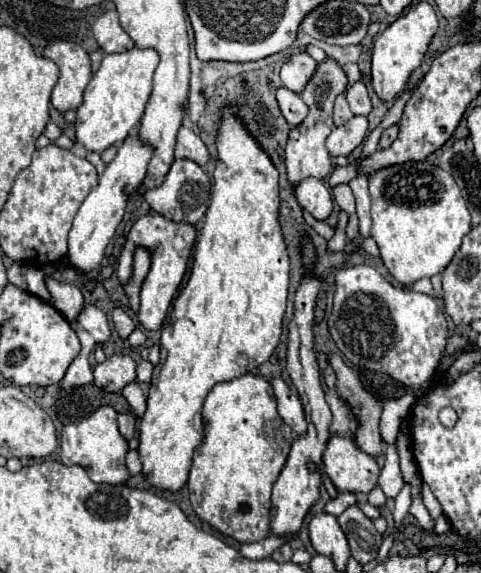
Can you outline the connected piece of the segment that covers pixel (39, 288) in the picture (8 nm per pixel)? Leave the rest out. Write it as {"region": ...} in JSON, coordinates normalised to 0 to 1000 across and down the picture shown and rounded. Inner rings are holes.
{"region":[[[54,473],[54,490],[58,490],[58,508],[67,511],[67,515],[75,515],[75,518],[83,518],[87,525],[100,525],[100,518],[104,518],[104,511],[100,511],[100,504],[96,504],[96,497],[91,497],[91,480],[87,476],[71,476],[71,473]]]}

